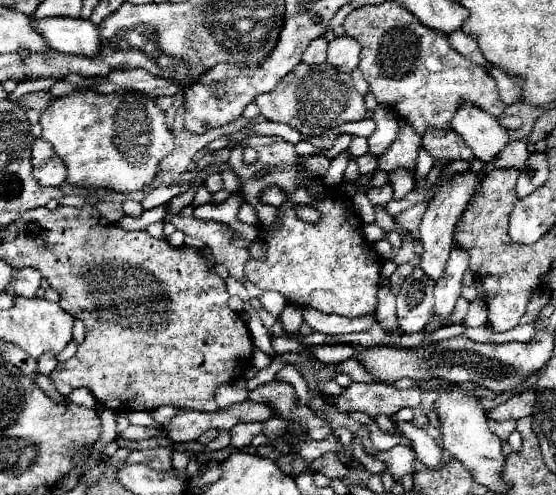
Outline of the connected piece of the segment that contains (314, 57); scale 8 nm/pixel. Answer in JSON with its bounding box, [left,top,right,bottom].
[303,38,327,64]

